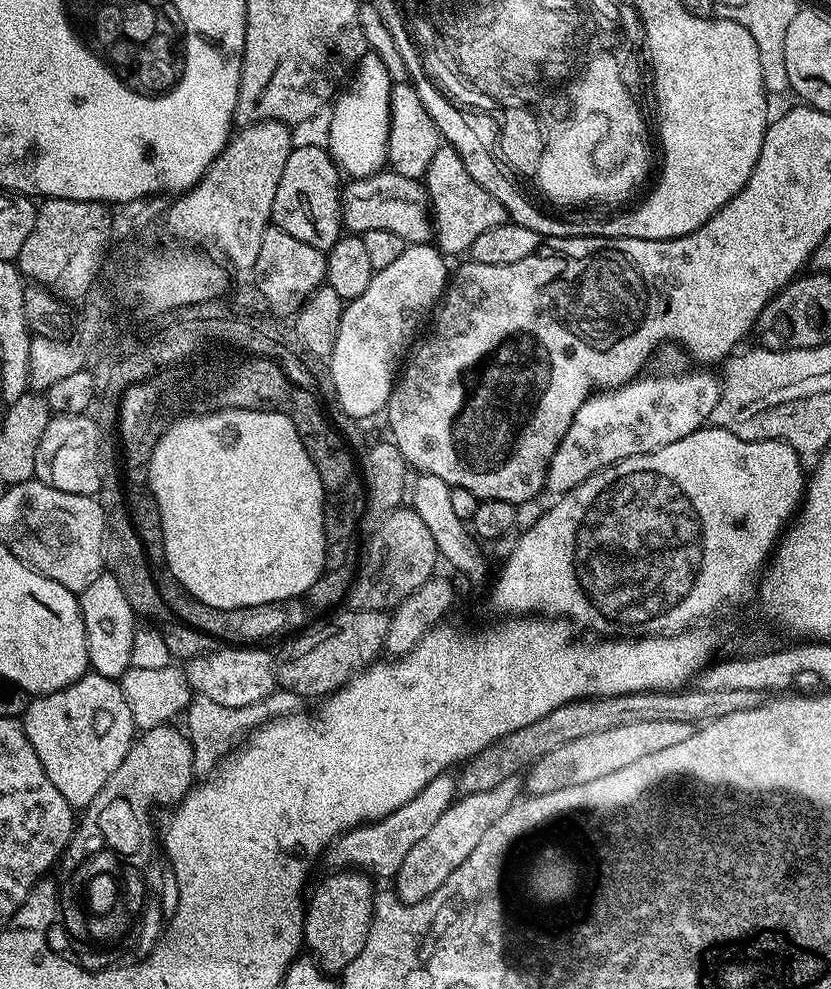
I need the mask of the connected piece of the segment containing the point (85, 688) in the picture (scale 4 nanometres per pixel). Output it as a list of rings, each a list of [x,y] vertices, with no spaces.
[[[94,671],[70,686],[29,699],[22,723],[46,778],[54,782],[58,794],[73,810],[87,810],[98,798],[98,790],[122,766],[122,758],[126,758],[138,732],[119,683]]]

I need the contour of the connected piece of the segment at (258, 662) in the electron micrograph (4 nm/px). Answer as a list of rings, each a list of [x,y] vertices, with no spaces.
[[[257,646],[220,647],[187,661],[183,671],[193,693],[205,695],[221,706],[244,707],[262,702],[276,691],[278,685],[273,653],[263,652]]]

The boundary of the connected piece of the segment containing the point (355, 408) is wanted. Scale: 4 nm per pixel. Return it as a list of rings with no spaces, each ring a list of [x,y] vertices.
[[[431,243],[408,244],[391,266],[373,275],[365,292],[345,303],[338,338],[326,365],[332,371],[334,400],[336,396],[346,415],[364,420],[387,409],[394,385],[392,368],[401,367],[404,351],[413,347],[412,339],[428,308],[435,309],[445,294],[450,268],[444,263],[440,249]]]

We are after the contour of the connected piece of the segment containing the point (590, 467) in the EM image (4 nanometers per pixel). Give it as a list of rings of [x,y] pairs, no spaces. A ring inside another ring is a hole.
[[[692,366],[689,372],[660,372],[657,376],[641,374],[620,388],[597,392],[595,396],[582,402],[548,464],[547,491],[556,492],[555,494],[566,493],[612,464],[622,462],[626,458],[634,458],[638,454],[650,454],[662,446],[670,446],[670,442],[678,442],[678,438],[686,438],[686,434],[694,434],[705,427],[712,419],[714,406],[718,406],[722,387],[721,377],[712,372],[715,371]]]

